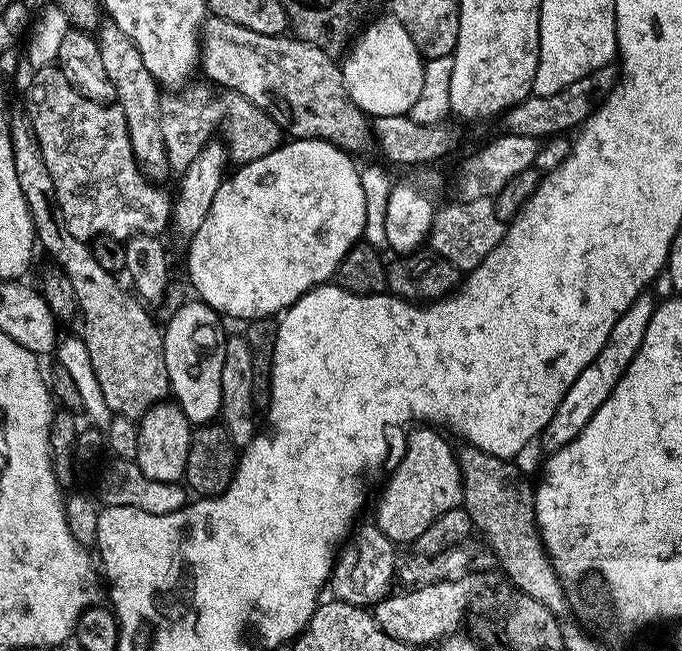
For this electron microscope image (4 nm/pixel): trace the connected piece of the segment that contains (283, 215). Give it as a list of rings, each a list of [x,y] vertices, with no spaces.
[[[292,138],[289,141],[289,144],[288,141],[281,143],[273,152],[254,162],[239,165],[233,176],[232,173],[225,175],[224,181],[218,186],[218,194],[214,194],[214,202],[210,202],[210,214],[206,214],[206,222],[202,222],[202,226],[198,226],[198,230],[187,241],[188,280],[196,287],[195,295],[205,304],[209,304],[215,312],[219,312],[221,317],[233,316],[236,320],[247,322],[272,318],[283,313],[291,304],[298,302],[302,294],[306,294],[317,284],[329,283],[339,270],[342,258],[346,258],[346,254],[355,244],[361,243],[366,226],[366,194],[362,192],[360,168],[352,161],[355,159],[328,140]]]

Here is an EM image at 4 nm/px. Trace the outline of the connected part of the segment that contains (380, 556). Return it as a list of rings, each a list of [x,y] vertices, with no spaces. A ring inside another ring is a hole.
[[[368,522],[355,529],[350,539],[339,549],[332,565],[330,592],[335,599],[347,604],[371,606],[380,601],[383,596],[393,591],[392,580],[397,579],[398,563],[396,564],[397,545],[392,543],[375,523]]]

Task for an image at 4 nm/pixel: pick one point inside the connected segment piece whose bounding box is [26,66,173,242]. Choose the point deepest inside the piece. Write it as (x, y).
(100, 191)

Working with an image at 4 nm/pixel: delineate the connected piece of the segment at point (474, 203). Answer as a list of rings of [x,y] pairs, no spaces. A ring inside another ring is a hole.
[[[457,199],[456,204],[437,207],[432,228],[428,231],[427,243],[432,244],[435,255],[446,258],[461,273],[467,274],[484,261],[486,254],[498,246],[504,237],[505,221],[498,218],[495,203],[487,200]]]

